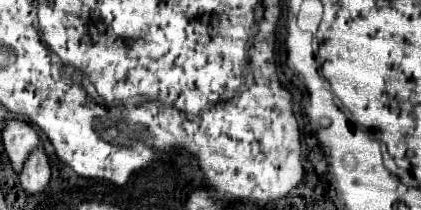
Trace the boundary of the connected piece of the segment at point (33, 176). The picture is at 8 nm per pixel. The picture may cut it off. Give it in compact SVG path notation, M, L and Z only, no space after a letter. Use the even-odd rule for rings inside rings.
M39 145L39 149L33 149L29 159L25 161L23 173L19 175L19 179L21 179L21 185L23 185L25 191L39 193L39 191L43 191L47 187L49 177L51 177L49 161L47 161L43 145Z

